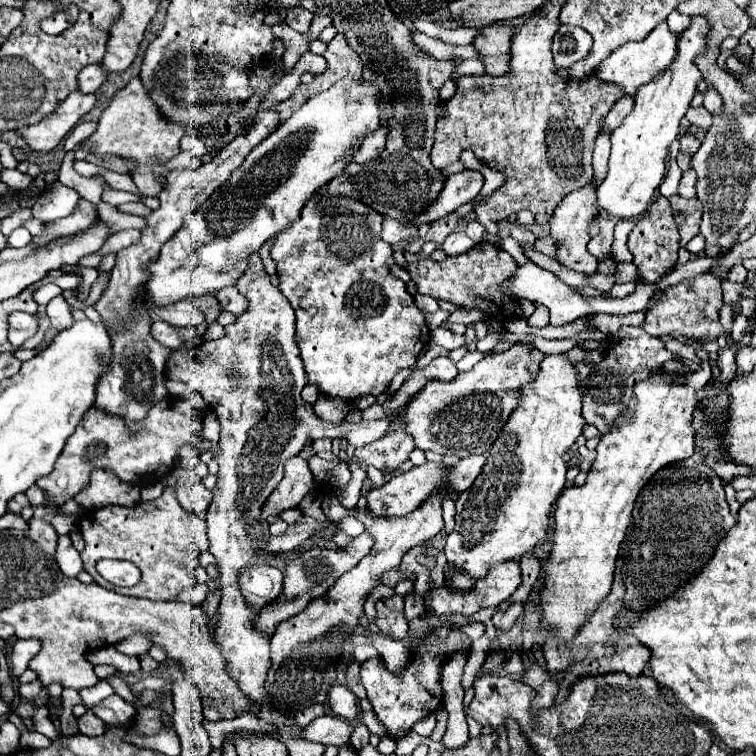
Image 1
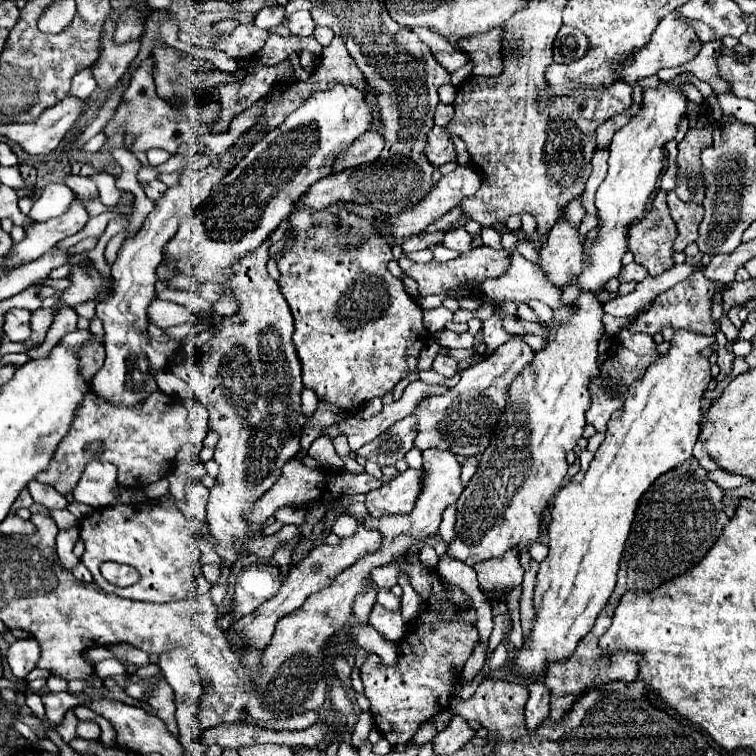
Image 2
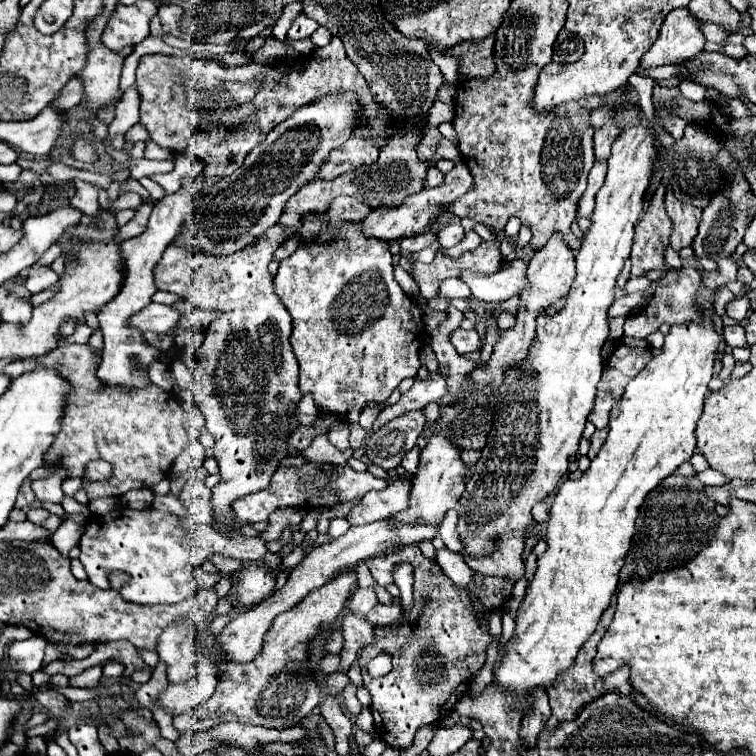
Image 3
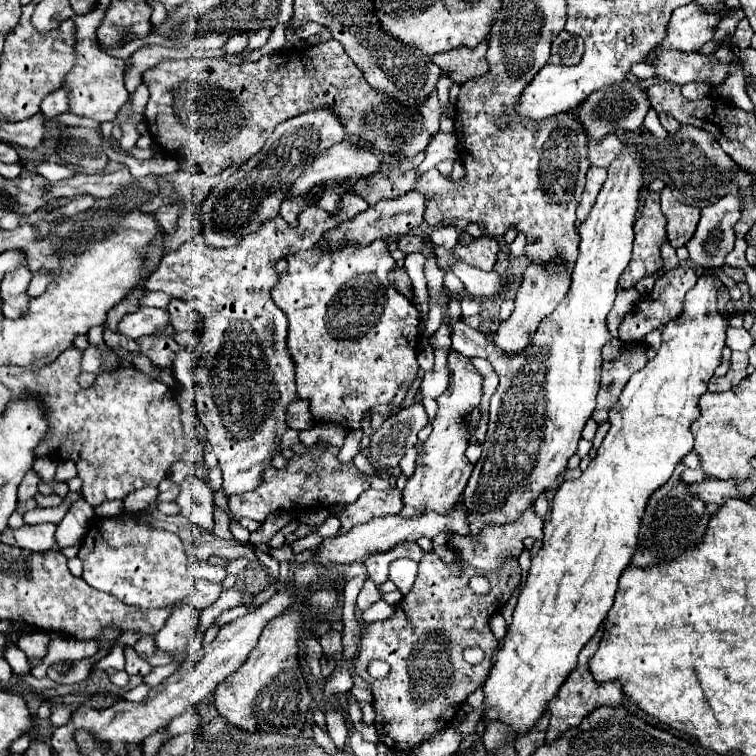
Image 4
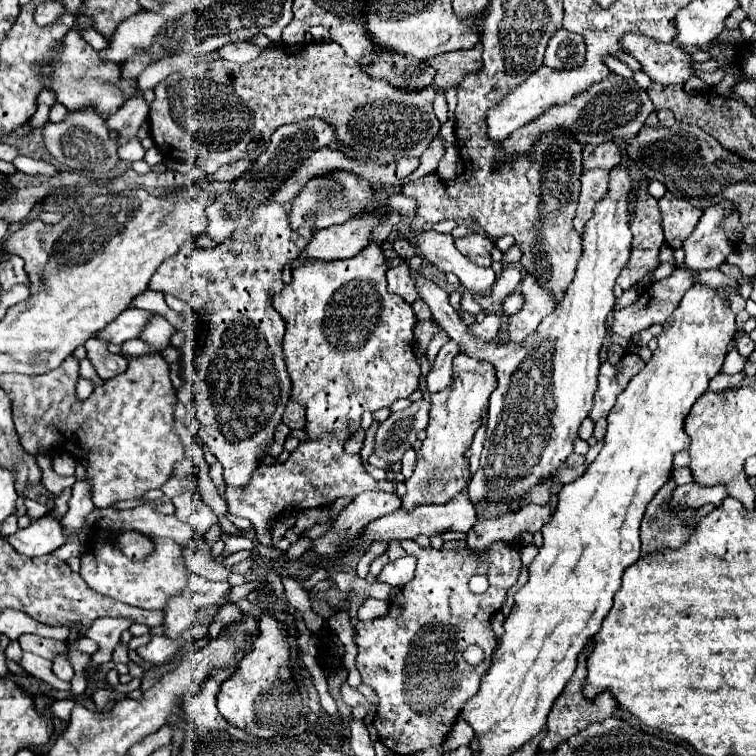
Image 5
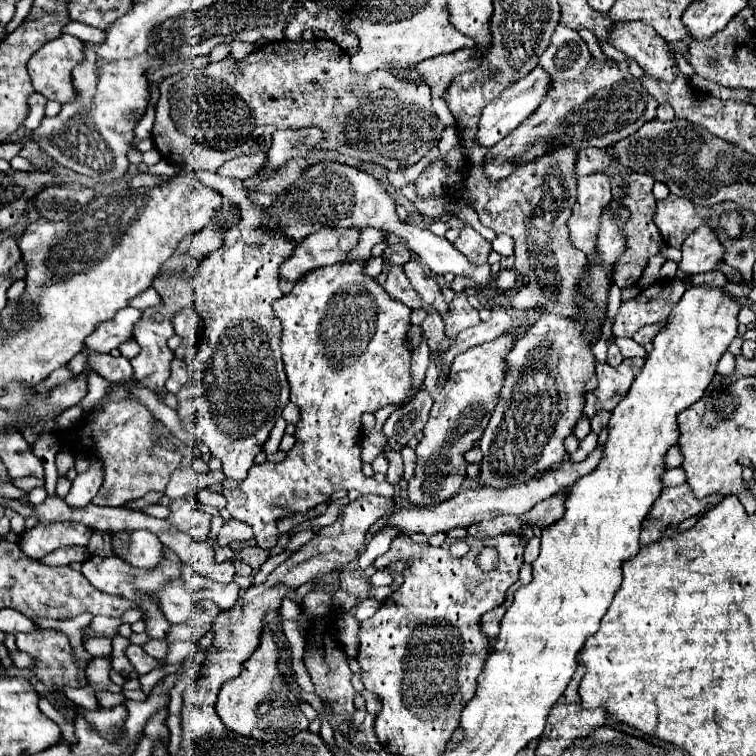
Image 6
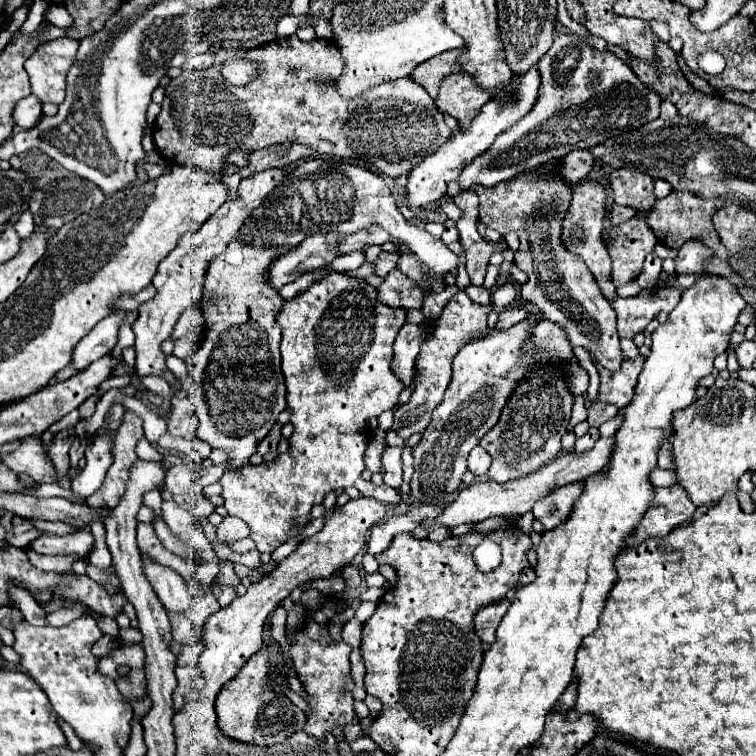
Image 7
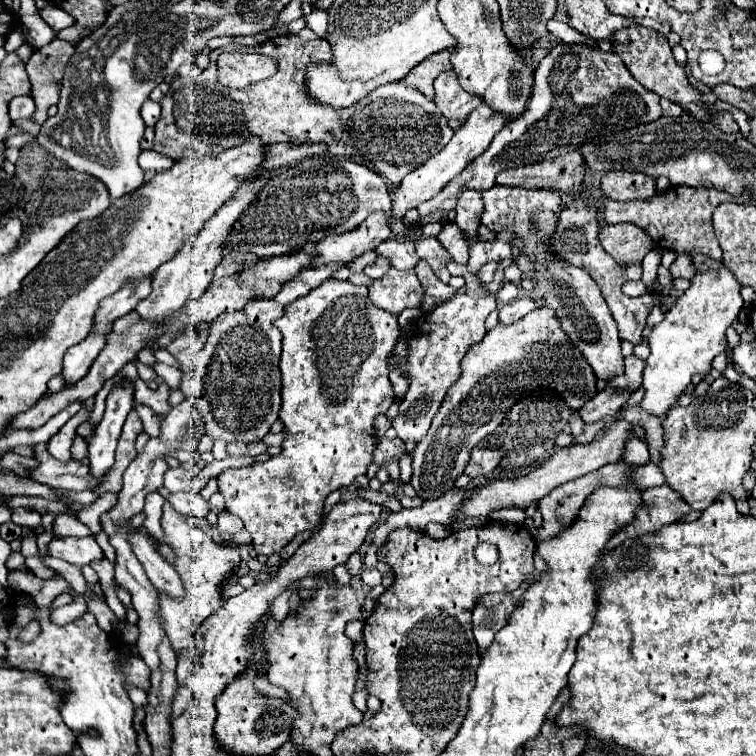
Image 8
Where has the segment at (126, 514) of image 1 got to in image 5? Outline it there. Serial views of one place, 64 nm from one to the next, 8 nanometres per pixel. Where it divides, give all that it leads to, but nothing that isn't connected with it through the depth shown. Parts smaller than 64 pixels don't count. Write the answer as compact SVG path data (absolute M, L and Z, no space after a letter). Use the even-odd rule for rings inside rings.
M110 528L96 530L92 540L88 542L86 552L80 556L80 576L92 590L146 610L162 610L172 596L186 592L190 570L184 558L184 550L176 540L150 536L154 546L152 552L144 560L132 560L118 548L116 538L118 532Z

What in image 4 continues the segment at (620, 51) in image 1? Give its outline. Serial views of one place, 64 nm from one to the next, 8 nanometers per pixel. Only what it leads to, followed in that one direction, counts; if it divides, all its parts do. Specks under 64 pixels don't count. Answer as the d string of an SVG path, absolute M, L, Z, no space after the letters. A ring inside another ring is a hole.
M694 2L688 6L680 6L672 12L672 18L666 30L666 38L658 44L658 48L698 52L702 44L712 40L712 30L718 22L720 18L716 14L704 12Z

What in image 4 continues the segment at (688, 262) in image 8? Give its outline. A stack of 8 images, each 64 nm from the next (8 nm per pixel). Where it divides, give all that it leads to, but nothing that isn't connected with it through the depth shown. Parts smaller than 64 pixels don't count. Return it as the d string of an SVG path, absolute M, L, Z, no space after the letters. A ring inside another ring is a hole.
M734 190L732 194L720 198L718 202L702 208L702 218L698 222L696 234L690 238L690 242L686 246L694 266L710 268L710 266L722 266L724 264L724 256L734 248L734 242L736 242L734 226L740 220L740 206L742 206L742 202L744 202L744 198Z

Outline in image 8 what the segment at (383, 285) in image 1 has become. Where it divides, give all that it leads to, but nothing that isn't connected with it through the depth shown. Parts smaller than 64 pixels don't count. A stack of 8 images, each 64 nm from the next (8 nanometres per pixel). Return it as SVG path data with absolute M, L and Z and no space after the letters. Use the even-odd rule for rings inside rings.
M328 278L326 282L322 282L318 288L310 290L306 296L300 296L298 300L294 300L292 304L288 304L284 308L284 316L278 318L274 322L274 326L282 332L282 358L280 358L280 372L282 372L282 408L280 408L280 420L284 422L284 428L288 432L286 440L282 442L282 452L272 456L268 462L258 462L254 466L246 466L246 468L236 468L236 470L226 470L218 476L218 488L220 494L226 500L226 510L240 516L244 522L244 528L252 534L252 542L254 542L254 550L258 554L266 554L270 556L272 552L278 552L280 548L284 548L298 532L304 530L316 530L316 526L322 522L322 512L324 512L324 500L332 490L340 490L344 484L354 484L356 476L366 474L366 468L372 460L372 452L376 446L376 438L374 438L374 418L378 414L384 414L392 402L394 402L394 388L392 382L388 378L388 358L392 356L392 348L400 336L400 326L398 326L398 316L390 314L378 306L372 304L372 300L368 298L368 288L366 286L354 286L348 280L336 280L336 278Z

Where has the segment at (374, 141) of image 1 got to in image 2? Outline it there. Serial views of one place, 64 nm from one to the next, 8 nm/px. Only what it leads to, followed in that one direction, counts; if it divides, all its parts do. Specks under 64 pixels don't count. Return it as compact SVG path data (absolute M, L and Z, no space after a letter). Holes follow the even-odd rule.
M370 130L368 134L362 134L340 158L336 158L336 164L334 164L336 172L370 164L380 156L382 150L384 150L384 136L376 130Z

